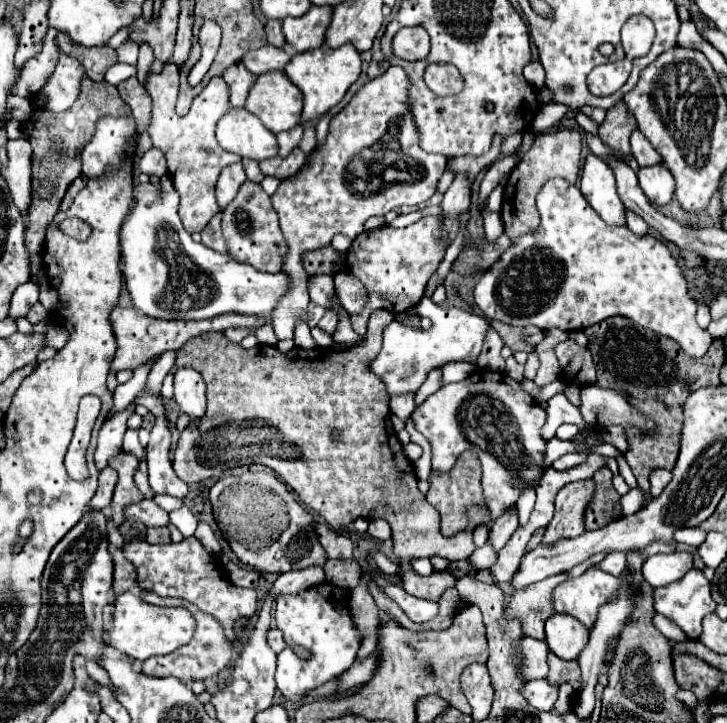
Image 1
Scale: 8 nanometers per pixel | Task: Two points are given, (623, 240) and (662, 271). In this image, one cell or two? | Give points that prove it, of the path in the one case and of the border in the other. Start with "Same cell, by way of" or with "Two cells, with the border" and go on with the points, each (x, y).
Same cell, by way of (643, 260)

